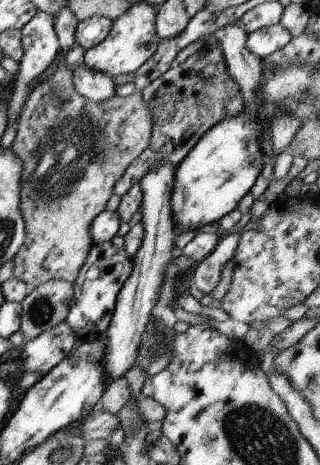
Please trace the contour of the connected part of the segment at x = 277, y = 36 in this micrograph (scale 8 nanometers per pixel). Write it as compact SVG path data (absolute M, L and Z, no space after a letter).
M278 23L247 34L245 47L259 59L280 50L292 37Z

